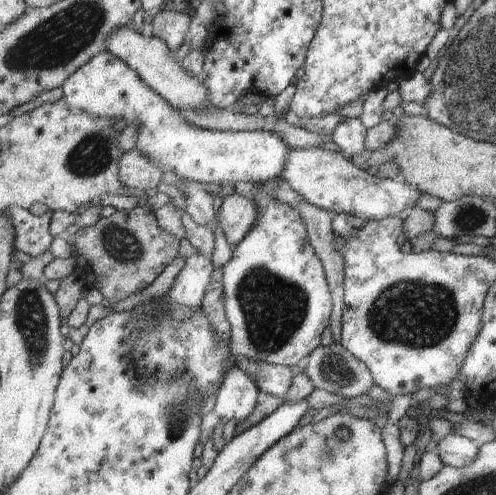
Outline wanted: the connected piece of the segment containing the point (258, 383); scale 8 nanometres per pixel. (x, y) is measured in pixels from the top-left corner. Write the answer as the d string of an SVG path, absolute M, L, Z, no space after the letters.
M258 363L260 366L256 376L255 386L259 391L283 399L290 389L293 374L289 367L271 366L267 363Z

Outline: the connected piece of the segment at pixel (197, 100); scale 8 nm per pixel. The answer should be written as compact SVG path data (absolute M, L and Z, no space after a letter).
M133 27L115 31L107 41L109 51L134 68L142 80L148 84L148 87L168 100L172 107L180 110L210 107L207 100L207 89L203 86L201 78L192 77L181 63L176 62L175 52L168 47L168 44L164 43L164 40L156 36L146 38L144 34Z

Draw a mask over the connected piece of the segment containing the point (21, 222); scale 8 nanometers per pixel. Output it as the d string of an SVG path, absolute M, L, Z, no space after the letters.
M21 207L9 209L4 213L15 222L17 248L20 251L35 257L53 249L56 237L52 233L54 212L51 209L41 217Z

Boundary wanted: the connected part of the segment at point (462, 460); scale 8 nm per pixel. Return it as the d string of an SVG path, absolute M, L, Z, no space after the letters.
M454 433L446 436L435 448L440 461L448 467L460 469L474 463L480 446Z

